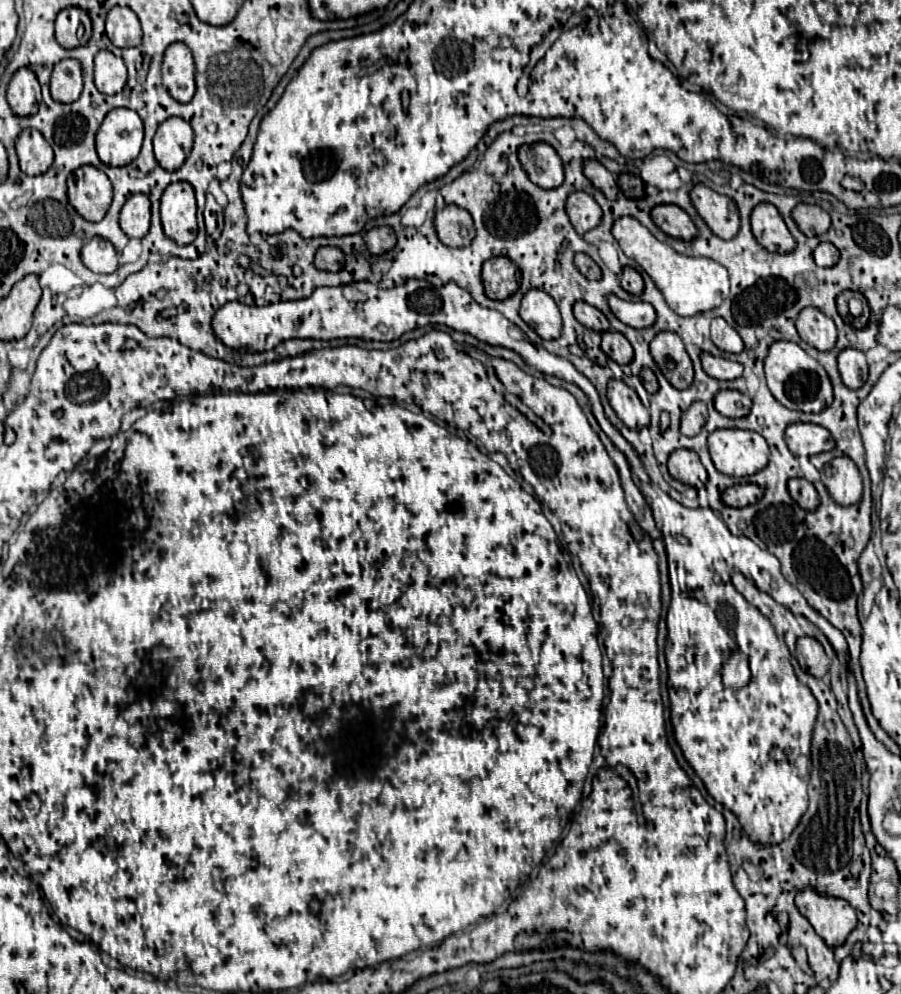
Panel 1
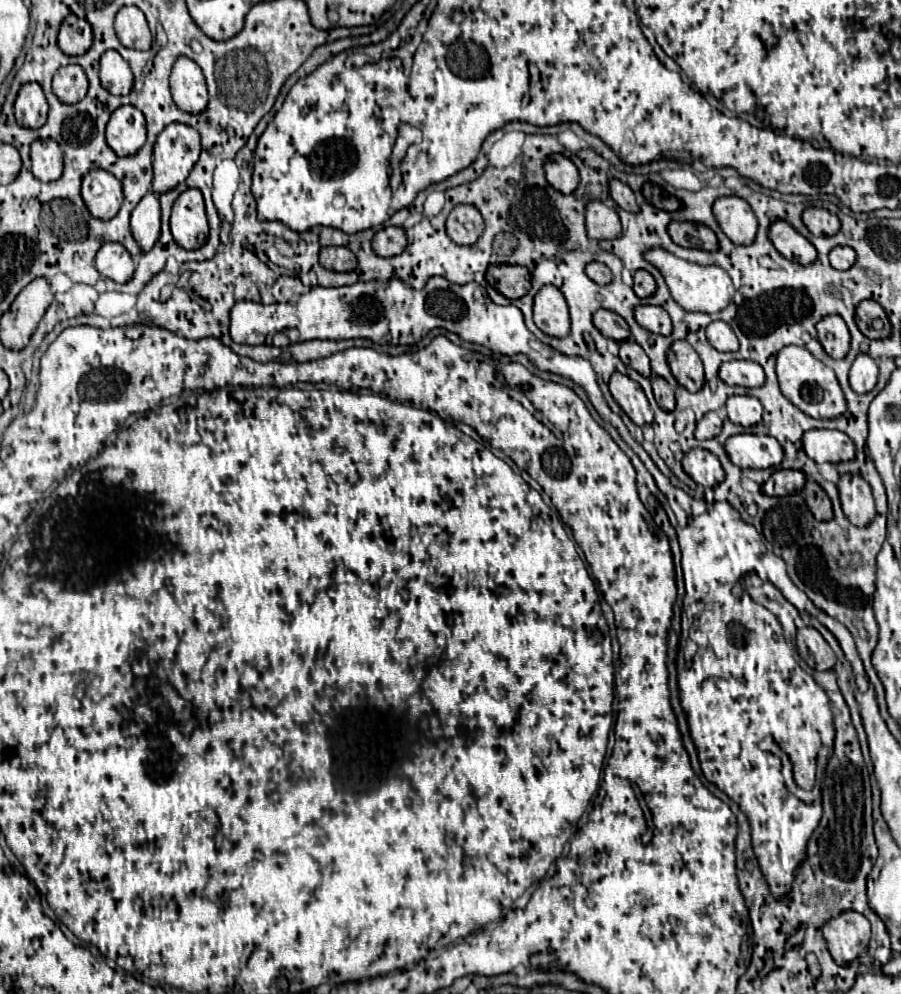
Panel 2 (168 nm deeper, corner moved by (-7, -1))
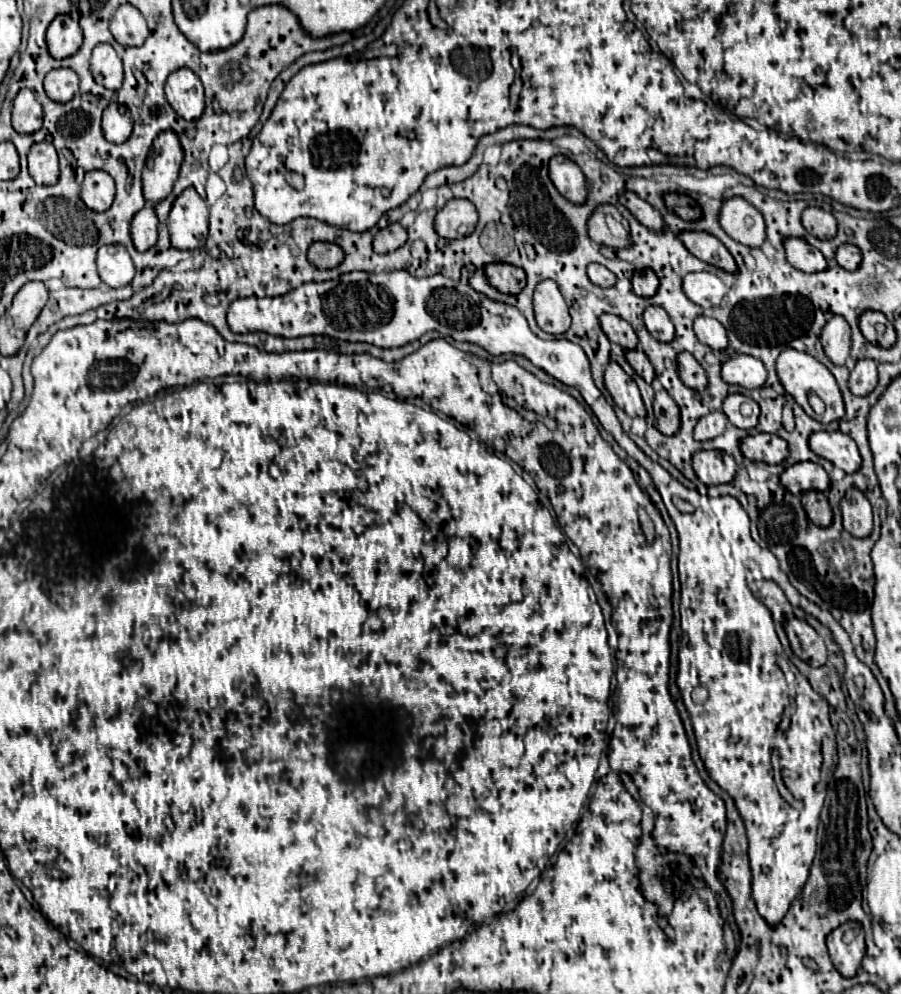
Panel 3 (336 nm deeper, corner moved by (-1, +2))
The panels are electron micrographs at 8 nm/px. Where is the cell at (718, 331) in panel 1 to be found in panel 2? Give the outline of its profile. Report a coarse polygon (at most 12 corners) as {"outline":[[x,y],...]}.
{"outline":[[724,321],[706,327],[718,351],[738,351],[738,339]]}

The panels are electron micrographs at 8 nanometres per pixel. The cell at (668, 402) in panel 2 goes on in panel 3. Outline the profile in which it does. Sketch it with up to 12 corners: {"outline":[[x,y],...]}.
{"outline":[[666,390],[654,396],[654,416],[662,434],[680,426],[680,410]]}

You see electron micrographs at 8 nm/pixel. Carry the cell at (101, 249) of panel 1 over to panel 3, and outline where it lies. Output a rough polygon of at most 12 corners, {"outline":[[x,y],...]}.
{"outline":[[122,244],[102,246],[96,266],[110,288],[134,278],[134,264]]}

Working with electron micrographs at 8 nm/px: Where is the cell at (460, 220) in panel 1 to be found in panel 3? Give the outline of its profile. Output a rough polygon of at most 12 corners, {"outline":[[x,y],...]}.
{"outline":[[450,200],[438,210],[434,226],[442,238],[472,230],[478,214],[470,200]]}

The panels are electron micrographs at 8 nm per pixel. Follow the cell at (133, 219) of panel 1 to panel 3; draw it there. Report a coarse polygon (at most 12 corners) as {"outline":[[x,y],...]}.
{"outline":[[150,204],[130,224],[138,252],[156,244],[158,218]]}

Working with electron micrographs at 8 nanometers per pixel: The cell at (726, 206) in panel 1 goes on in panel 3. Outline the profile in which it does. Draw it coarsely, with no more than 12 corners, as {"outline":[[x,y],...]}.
{"outline":[[740,196],[722,202],[720,226],[750,248],[766,240],[762,214]]}

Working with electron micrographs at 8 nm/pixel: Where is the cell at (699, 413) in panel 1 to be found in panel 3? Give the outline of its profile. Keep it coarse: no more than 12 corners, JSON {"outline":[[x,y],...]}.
{"outline":[[716,410],[702,416],[694,428],[698,442],[720,436],[726,414]]}

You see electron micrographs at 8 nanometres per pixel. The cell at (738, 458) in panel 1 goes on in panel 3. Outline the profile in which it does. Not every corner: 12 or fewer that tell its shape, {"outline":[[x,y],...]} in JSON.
{"outline":[[754,434],[740,440],[742,456],[780,464],[788,456],[776,434]]}

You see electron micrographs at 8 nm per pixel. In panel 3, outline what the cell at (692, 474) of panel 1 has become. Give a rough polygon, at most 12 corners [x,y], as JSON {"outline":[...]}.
{"outline":[[700,450],[692,468],[704,484],[726,484],[736,474],[732,456]]}

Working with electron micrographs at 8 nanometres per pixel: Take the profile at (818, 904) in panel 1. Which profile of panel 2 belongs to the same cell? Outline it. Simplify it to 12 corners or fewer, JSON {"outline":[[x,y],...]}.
{"outline":[[846,911],[824,925],[828,951],[838,965],[862,957],[870,923]]}

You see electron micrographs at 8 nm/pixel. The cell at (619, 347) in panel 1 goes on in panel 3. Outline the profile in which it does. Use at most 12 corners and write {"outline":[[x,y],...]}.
{"outline":[[626,350],[626,360],[648,384],[654,368],[644,352]]}

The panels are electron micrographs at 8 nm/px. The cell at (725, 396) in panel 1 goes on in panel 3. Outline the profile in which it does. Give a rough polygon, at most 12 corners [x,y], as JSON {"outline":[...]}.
{"outline":[[730,394],[722,412],[738,428],[754,428],[760,408],[744,394]]}

